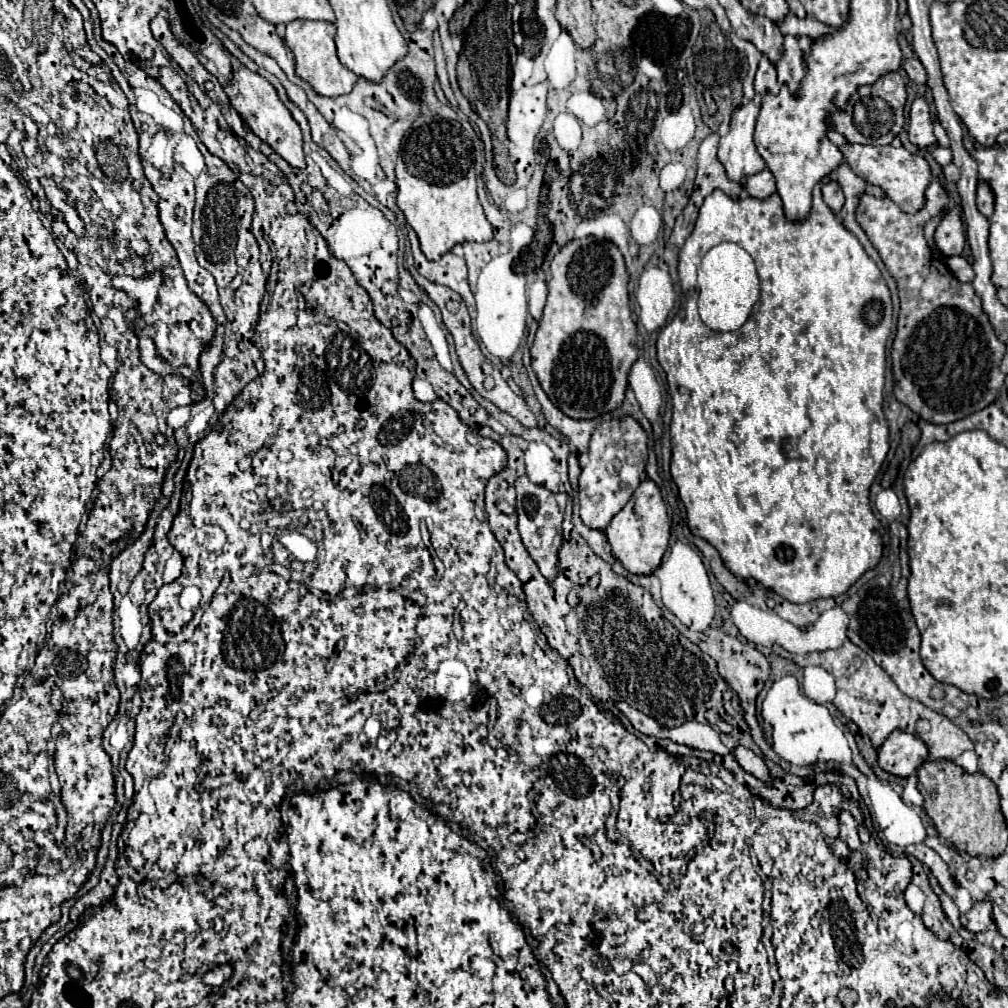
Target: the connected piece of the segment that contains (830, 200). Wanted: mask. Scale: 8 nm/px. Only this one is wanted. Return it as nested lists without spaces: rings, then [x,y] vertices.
[[[830,180],[830,182],[822,184],[822,196],[824,196],[824,202],[834,212],[840,212],[842,204],[844,204],[844,192],[842,192],[842,186],[836,180]]]

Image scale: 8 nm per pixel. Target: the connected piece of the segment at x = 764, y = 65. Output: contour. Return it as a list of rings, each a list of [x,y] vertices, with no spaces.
[[[762,56],[762,60],[760,60],[754,88],[756,88],[758,94],[764,94],[764,92],[778,94],[780,92],[780,84],[778,84],[778,78],[776,78],[776,66],[770,60],[766,60],[766,56]]]

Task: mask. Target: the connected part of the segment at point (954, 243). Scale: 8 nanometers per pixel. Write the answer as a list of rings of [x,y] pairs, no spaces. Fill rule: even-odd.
[[[952,208],[948,214],[942,218],[936,234],[934,234],[936,246],[946,254],[946,256],[956,256],[962,254],[964,244],[966,244],[966,234],[964,234],[964,224],[960,220],[960,214]]]

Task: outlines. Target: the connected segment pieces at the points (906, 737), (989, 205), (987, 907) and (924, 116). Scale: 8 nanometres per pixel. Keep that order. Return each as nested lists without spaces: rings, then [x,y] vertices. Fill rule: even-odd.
[[[894,730],[878,748],[880,768],[900,778],[914,774],[924,758],[928,758],[926,744],[918,736],[902,730]]]
[[[980,182],[978,184],[976,206],[978,206],[978,210],[980,210],[982,216],[986,216],[986,218],[992,216],[992,212],[994,212],[994,194],[992,194],[990,184],[986,184],[986,182]]]
[[[990,900],[976,902],[968,914],[962,914],[962,926],[970,932],[984,932],[992,922],[992,904]]]
[[[918,96],[912,102],[910,108],[910,128],[908,128],[908,138],[912,144],[926,148],[936,144],[936,136],[932,132],[932,118],[930,118],[930,106],[926,98]]]

